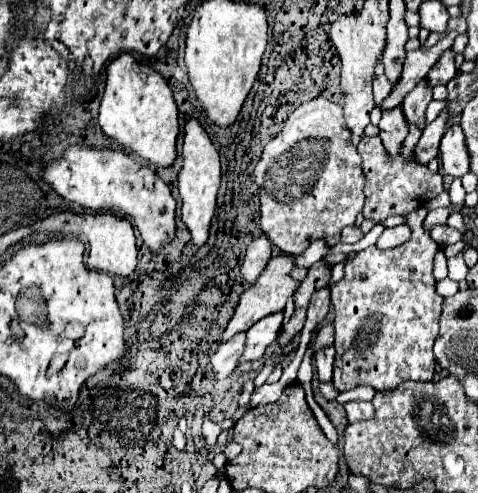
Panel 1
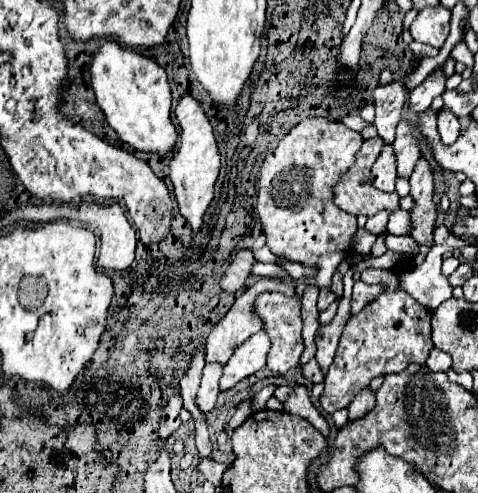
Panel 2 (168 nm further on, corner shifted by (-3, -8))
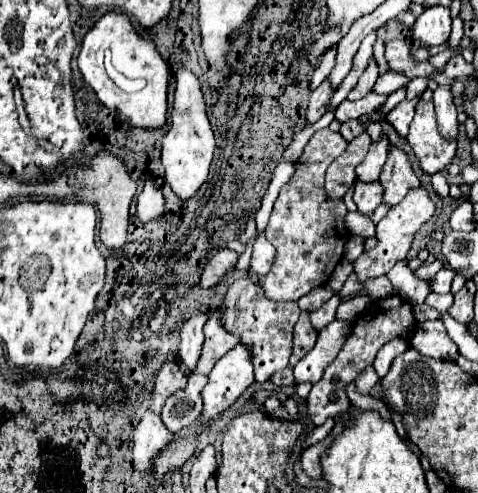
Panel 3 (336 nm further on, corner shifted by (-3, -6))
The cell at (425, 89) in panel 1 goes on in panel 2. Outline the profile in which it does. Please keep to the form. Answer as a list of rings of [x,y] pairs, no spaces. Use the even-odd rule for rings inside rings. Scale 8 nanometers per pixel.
[[[402,120],[396,128],[396,140],[392,144],[396,154],[396,172],[400,178],[410,178],[416,162],[420,160],[420,148],[412,134],[412,126]]]

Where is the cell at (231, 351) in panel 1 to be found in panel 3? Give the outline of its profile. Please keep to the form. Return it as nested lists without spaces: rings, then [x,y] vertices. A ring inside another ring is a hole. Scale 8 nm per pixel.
[[[192,374],[188,378],[186,388],[166,400],[166,406],[162,410],[162,422],[168,426],[170,432],[176,434],[176,432],[184,430],[186,426],[190,426],[194,420],[198,420],[200,410],[202,410],[200,390],[202,390],[204,382],[206,382],[206,376]]]

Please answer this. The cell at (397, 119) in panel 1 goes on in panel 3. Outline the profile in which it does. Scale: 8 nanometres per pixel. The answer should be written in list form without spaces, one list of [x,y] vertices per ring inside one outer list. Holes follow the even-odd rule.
[[[380,180],[376,182],[356,182],[354,202],[362,214],[372,214],[384,200],[384,190],[380,190]]]

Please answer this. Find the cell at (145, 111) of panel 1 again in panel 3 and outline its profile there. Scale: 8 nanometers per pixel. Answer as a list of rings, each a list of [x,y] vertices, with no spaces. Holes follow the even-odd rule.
[[[106,14],[102,16],[94,28],[84,36],[82,40],[82,50],[78,56],[78,68],[84,76],[84,80],[90,84],[90,88],[96,92],[96,96],[100,98],[100,102],[110,108],[116,110],[120,120],[126,120],[132,128],[162,128],[166,124],[166,92],[168,92],[168,66],[166,62],[160,58],[156,46],[152,42],[142,40],[132,24],[128,22],[126,16],[122,14]],[[112,50],[112,64],[116,66],[116,70],[120,70],[124,76],[132,76],[132,78],[144,78],[146,80],[146,88],[142,88],[140,92],[128,94],[122,92],[106,74],[104,70],[104,52]]]

